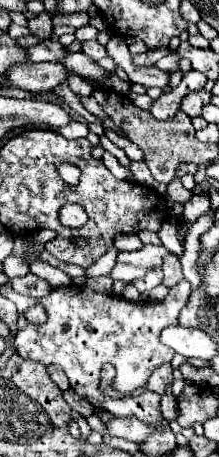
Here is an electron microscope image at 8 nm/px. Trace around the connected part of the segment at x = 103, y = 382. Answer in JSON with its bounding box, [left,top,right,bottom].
[100,364,115,397]

